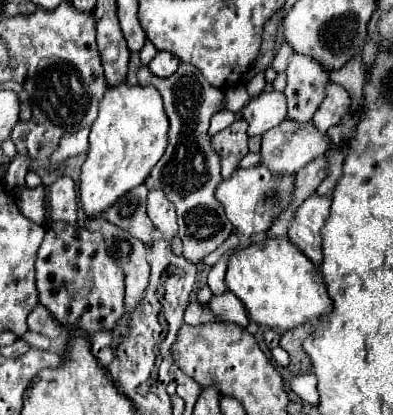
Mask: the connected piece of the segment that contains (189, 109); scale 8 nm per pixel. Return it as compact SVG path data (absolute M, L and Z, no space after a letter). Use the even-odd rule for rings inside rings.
M180 64L180 70L174 76L158 78L150 72L148 66L142 66L138 72L138 84L152 84L164 98L164 108L170 120L168 148L158 160L150 174L154 188L162 188L170 196L178 214L178 236L184 244L184 256L192 264L200 264L210 252L214 252L230 234L232 224L224 214L222 204L216 200L214 192L220 184L220 158L210 148L208 124L210 118L222 110L224 92L214 88L198 68L192 64Z

